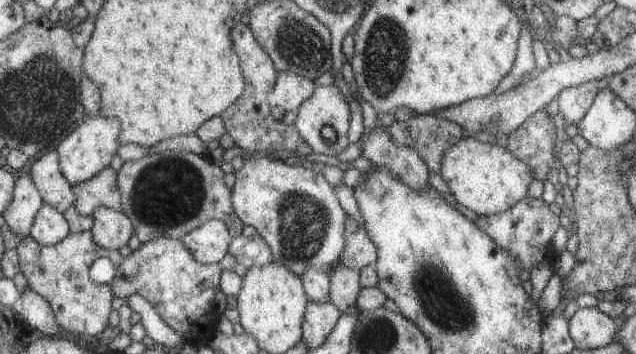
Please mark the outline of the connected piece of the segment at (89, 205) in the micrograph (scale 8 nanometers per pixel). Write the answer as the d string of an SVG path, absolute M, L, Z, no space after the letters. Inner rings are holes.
M108 166L94 178L84 183L76 183L75 208L80 215L92 216L99 207L110 207L114 211L121 211L123 194L119 188L119 175Z

